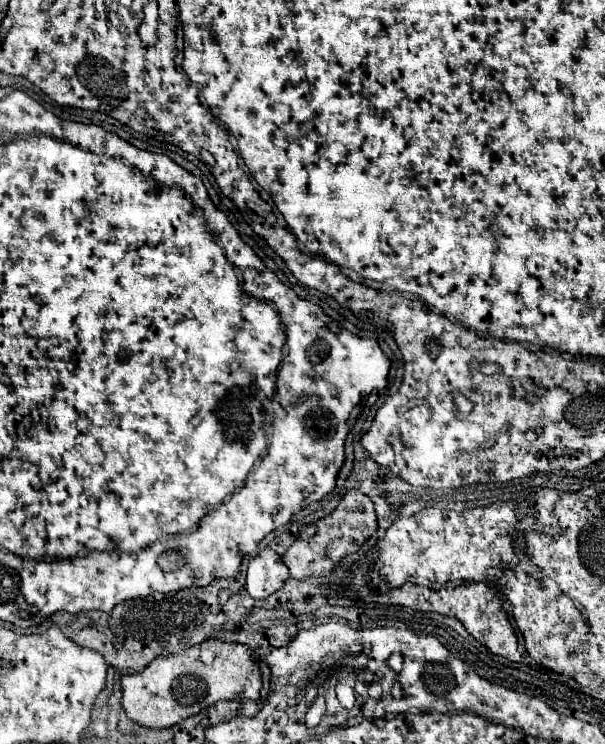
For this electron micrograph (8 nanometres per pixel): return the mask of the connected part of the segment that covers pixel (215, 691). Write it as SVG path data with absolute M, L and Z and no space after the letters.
M212 638L174 656L154 658L138 674L122 676L122 706L142 726L170 728L220 700L258 700L260 688L262 672L258 662L252 660L252 652L248 656L248 646Z

